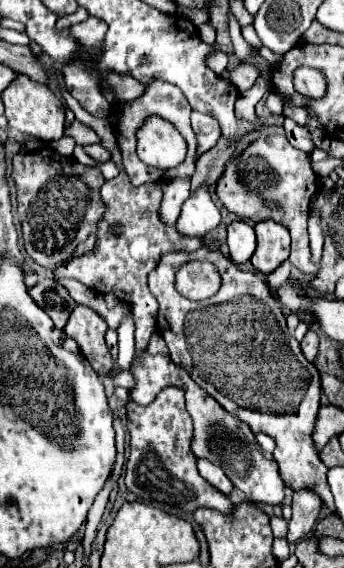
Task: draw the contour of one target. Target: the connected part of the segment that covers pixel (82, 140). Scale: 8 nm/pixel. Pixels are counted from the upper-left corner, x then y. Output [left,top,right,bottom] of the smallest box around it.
[64,119,98,145]

